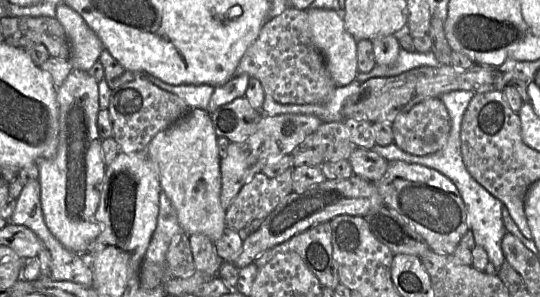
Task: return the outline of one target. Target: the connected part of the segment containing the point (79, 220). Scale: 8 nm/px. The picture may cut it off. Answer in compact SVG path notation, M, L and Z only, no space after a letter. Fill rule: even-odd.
M72 71L56 90L59 106L59 143L52 158L37 161L41 207L46 226L61 244L77 253L91 250L100 233L96 212L100 203L106 164L98 132L98 82L88 73Z

